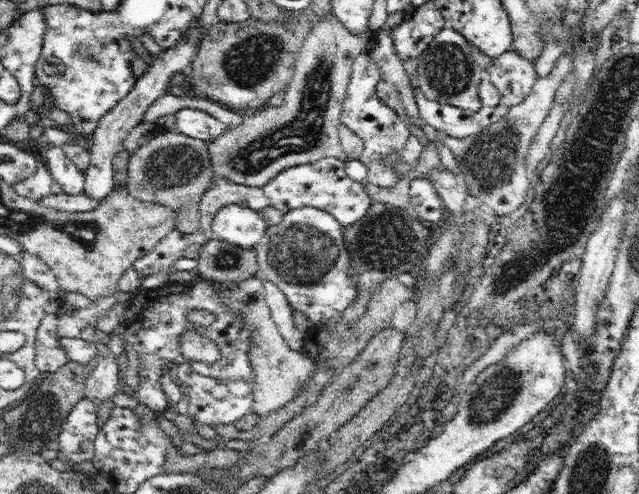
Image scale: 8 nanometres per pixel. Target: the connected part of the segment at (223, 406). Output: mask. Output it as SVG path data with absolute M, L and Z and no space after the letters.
M188 363L178 366L178 377L190 392L190 408L186 415L203 425L231 425L253 409L254 394L250 383L204 377L194 372Z

